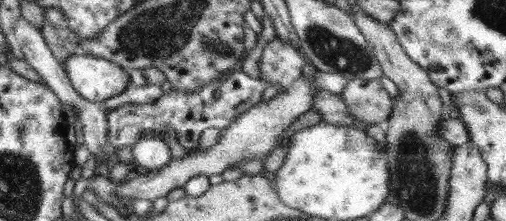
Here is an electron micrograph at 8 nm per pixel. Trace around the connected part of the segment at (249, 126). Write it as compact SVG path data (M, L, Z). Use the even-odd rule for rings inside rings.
M317 71L313 77L301 76L285 93L279 93L271 98L269 102L259 102L251 109L243 112L241 116L235 119L233 124L223 128L219 141L213 147L205 150L196 149L188 157L171 159L167 166L155 172L149 171L134 180L129 180L129 182L119 184L110 180L110 178L100 176L95 176L90 180L81 178L76 182L73 194L78 197L86 190L91 189L93 194L99 198L100 204L117 202L119 197L154 201L156 198L161 198L161 196L167 196L175 188L183 187L195 176L207 175L211 177L221 175L221 172L237 166L234 165L236 162L245 159L256 158L263 160L269 152L279 147L280 136L286 132L286 128L301 114L305 114L305 112L309 112L313 108L315 93L312 90L315 87L328 90L327 92L331 92L331 94L341 94L347 84L348 81L344 76L337 72Z

